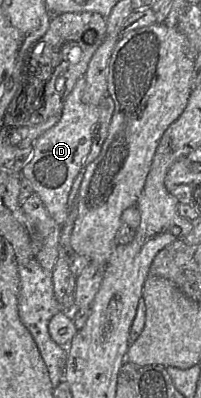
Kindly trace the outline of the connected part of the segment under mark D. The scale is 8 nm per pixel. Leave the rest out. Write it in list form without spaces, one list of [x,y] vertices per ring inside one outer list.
[[[85,77],[77,80],[63,102],[59,121],[34,142],[32,158],[21,171],[21,176],[26,177],[31,182],[34,193],[39,196],[50,216],[61,226],[68,217],[67,203],[72,184],[82,166],[83,160],[91,150],[93,128],[99,119],[99,107],[85,104],[82,101],[85,85]]]

